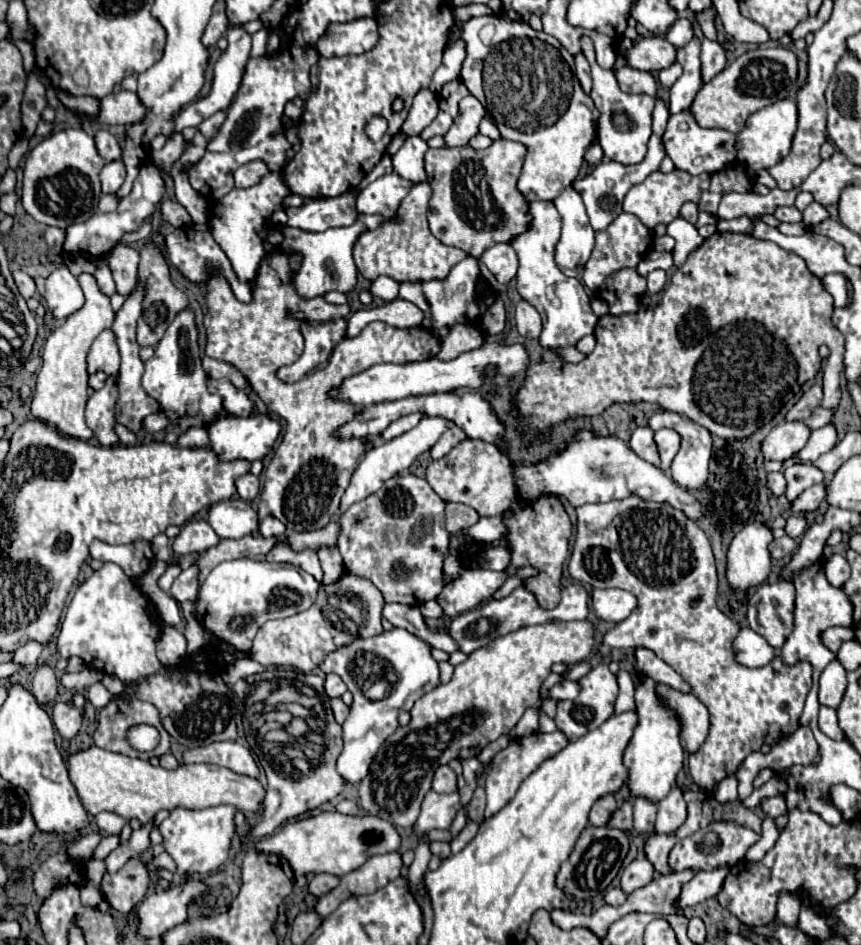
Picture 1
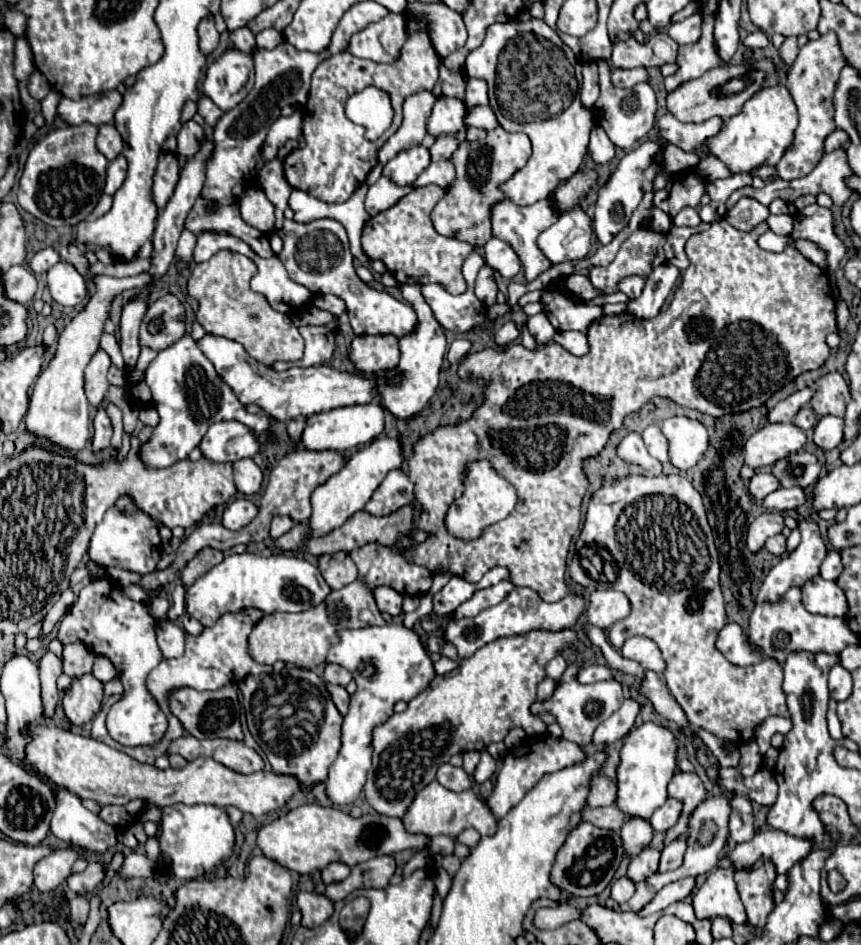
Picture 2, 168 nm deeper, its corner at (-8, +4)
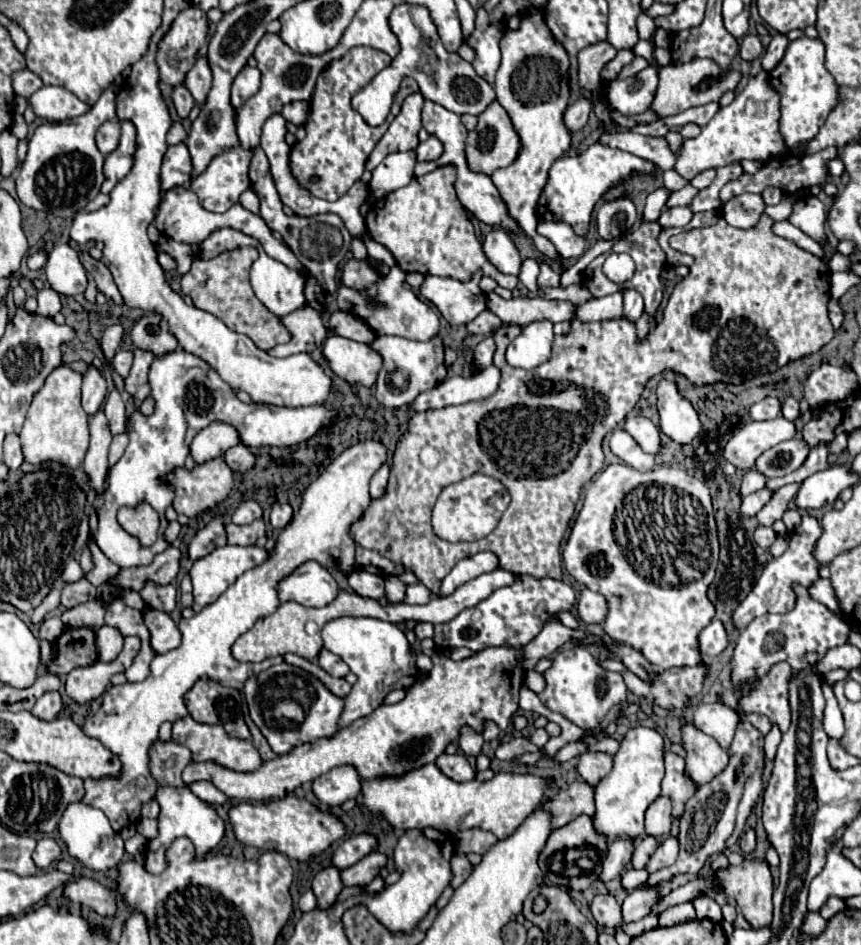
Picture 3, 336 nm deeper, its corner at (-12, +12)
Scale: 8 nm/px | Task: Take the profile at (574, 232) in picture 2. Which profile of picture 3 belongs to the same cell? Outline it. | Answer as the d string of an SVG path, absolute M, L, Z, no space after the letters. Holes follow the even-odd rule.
M539 221L537 225L537 233L547 237L561 259L571 259L571 257L579 257L585 253L587 243L583 237L575 235L571 225L561 223L561 221Z

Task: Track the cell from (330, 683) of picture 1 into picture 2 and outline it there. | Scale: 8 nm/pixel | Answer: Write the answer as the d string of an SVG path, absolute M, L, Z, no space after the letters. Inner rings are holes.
M327 665L327 667L325 667L325 673L323 673L323 679L325 679L325 683L347 687L347 683L349 683L353 677L351 677L351 673L349 673L347 669L343 669L341 665Z

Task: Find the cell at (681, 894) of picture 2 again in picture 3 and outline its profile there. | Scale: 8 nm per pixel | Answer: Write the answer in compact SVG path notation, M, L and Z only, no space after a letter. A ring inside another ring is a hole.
M635 889L635 891L631 891L621 905L623 923L643 919L649 913L649 907L655 903L655 899L657 899L655 889Z

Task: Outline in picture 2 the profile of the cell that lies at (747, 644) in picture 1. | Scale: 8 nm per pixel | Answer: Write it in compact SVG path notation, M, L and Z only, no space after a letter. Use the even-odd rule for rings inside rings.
M727 623L717 639L717 649L735 665L755 665L763 659L763 655L759 655L759 647L751 647L751 643L747 643L747 633L741 629L741 625L737 623Z

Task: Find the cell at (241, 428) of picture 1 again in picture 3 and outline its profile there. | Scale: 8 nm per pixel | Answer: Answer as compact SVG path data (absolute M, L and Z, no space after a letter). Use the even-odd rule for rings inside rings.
M211 423L203 431L195 435L189 447L189 455L195 459L195 463L205 463L209 459L221 457L229 447L239 445L237 431L227 423Z

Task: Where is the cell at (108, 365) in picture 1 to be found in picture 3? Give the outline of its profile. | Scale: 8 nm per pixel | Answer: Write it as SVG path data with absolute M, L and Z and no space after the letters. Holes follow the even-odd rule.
M91 365L89 371L83 377L83 389L81 389L81 405L87 415L93 415L101 409L107 397L107 385L101 373Z

